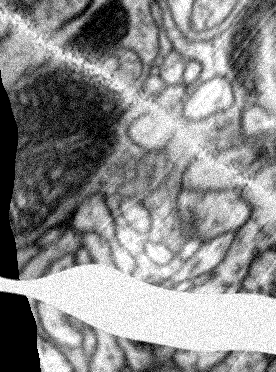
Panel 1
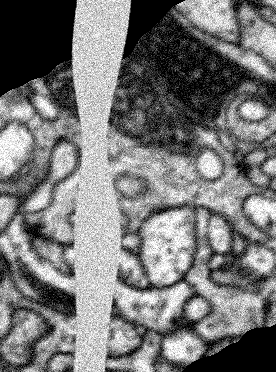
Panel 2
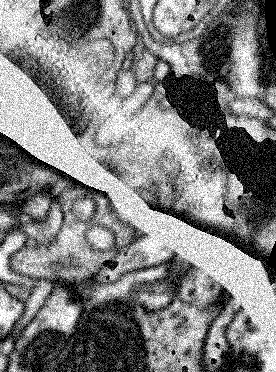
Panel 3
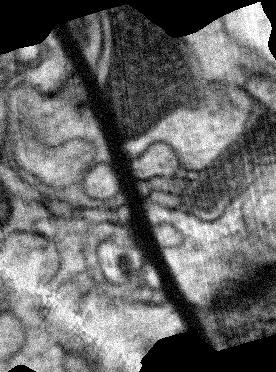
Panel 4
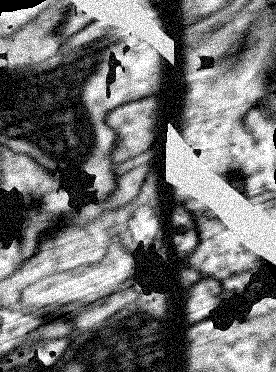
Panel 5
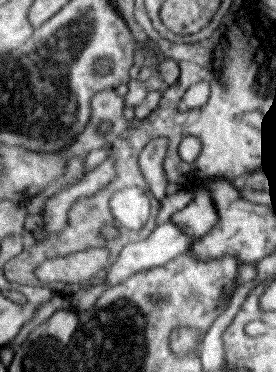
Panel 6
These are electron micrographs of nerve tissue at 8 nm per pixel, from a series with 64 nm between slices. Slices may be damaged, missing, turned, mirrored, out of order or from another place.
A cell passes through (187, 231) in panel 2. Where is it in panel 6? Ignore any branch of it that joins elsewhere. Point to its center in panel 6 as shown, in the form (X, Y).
(200, 218)

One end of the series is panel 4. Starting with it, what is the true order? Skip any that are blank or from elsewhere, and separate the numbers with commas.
4, 5, 6, 3, 1, 2

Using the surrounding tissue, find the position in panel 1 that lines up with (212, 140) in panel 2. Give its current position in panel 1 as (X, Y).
(132, 115)

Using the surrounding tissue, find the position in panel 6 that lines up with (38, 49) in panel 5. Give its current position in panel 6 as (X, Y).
(23, 31)

